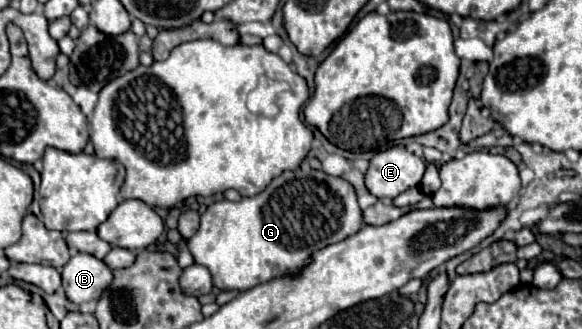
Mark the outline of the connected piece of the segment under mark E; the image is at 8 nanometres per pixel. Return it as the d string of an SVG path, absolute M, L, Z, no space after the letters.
M402 146L378 152L366 172L366 188L376 198L394 198L420 184L426 162Z

